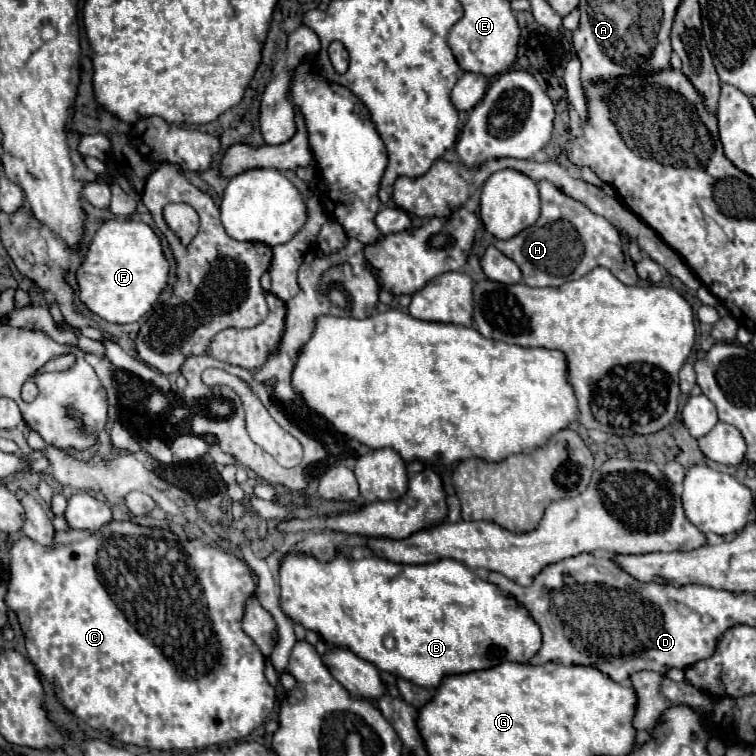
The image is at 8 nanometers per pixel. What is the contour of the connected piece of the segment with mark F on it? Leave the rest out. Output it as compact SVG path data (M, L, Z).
M107 220L91 240L87 256L77 270L79 298L107 322L129 324L141 320L167 288L169 262L153 228L137 220Z

